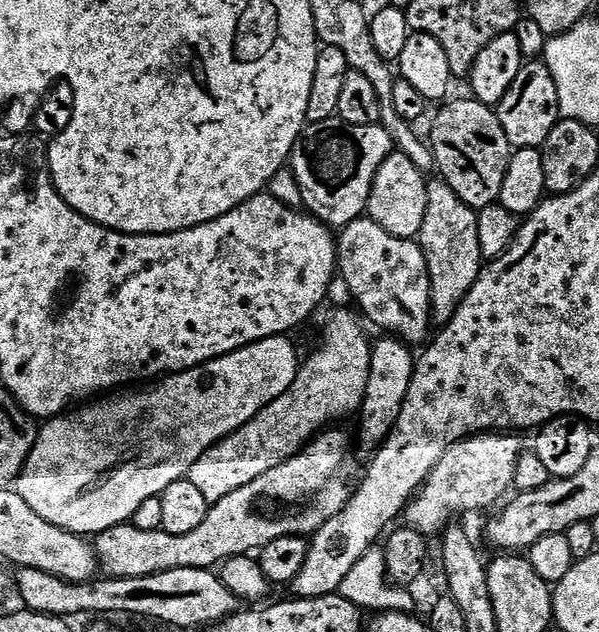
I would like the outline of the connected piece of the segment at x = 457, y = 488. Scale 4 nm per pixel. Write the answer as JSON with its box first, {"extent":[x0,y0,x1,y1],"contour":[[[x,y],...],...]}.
{"extent":[402,432,522,536],"contour":[[[481,432],[478,434],[473,434],[469,437],[463,438],[461,442],[456,442],[452,446],[448,447],[447,452],[443,454],[436,462],[436,467],[430,472],[428,479],[424,481],[424,485],[416,491],[414,497],[409,501],[408,507],[403,512],[402,522],[405,527],[414,529],[420,534],[425,536],[432,536],[432,534],[439,535],[441,531],[445,529],[453,520],[459,519],[459,514],[472,514],[475,510],[484,510],[487,506],[492,506],[500,497],[503,496],[507,490],[511,491],[513,489],[513,478],[515,476],[516,464],[522,453],[522,447],[520,447],[520,442],[516,438],[517,435],[512,432]]]}

